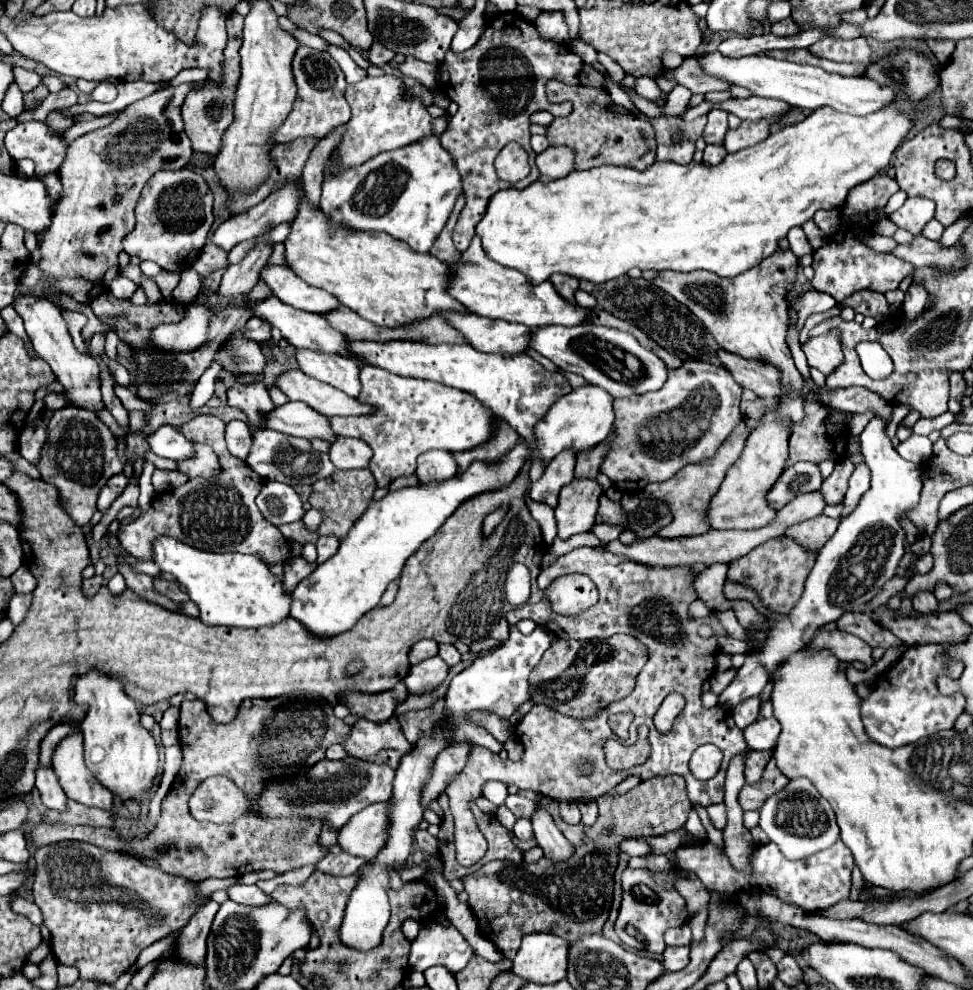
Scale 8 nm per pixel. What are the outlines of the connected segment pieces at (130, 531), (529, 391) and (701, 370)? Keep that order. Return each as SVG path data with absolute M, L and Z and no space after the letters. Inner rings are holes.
M195 416L183 426L183 436L193 442L211 444L215 450L221 472L215 478L191 478L179 488L159 492L149 504L149 510L135 518L131 524L119 526L121 546L137 558L151 560L153 538L167 534L207 552L241 552L265 556L267 564L283 564L289 554L289 542L281 530L269 524L255 506L255 496L265 484L253 468L229 454L225 446L225 424L217 416Z
M349 340L349 352L361 362L379 366L397 376L435 380L445 386L473 394L495 416L507 420L523 440L533 440L537 420L565 394L571 392L569 382L559 372L549 372L527 354L485 354L469 344L421 344L411 340Z
M685 360L683 366L675 370L669 368L667 382L657 392L617 398L613 402L617 438L601 464L601 472L611 478L617 490L639 492L641 480L643 486L649 482L663 482L675 476L675 472L683 466L715 456L719 446L741 422L741 390L743 388L723 366L701 360ZM673 410L675 418L671 420L667 416Z

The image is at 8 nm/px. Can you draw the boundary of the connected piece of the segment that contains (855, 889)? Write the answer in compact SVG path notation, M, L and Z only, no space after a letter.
M854 864L854 867L852 869L852 885L850 896L851 900L856 901L859 899L859 890L863 887L863 885L864 885L863 876L857 865Z

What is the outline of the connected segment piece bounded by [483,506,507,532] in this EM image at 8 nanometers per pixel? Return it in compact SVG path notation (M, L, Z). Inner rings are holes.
M503 506L503 508L495 510L493 514L489 514L489 516L487 516L487 520L485 520L485 524L483 524L483 530L485 530L485 532L493 532L493 528L495 528L495 526L497 526L497 524L503 520L505 510L507 510L507 508Z

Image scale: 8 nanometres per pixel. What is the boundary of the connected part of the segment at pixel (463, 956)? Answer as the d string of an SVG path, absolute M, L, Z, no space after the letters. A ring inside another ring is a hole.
M423 924L417 938L411 942L409 966L425 972L431 966L445 966L451 974L461 972L473 958L473 948L451 924Z

